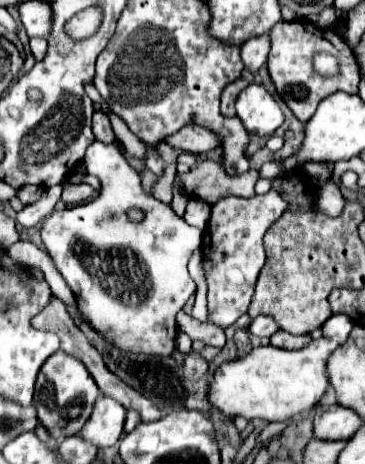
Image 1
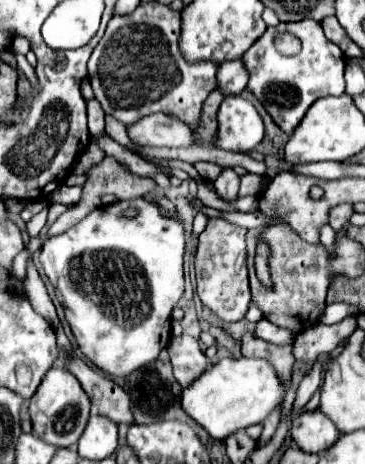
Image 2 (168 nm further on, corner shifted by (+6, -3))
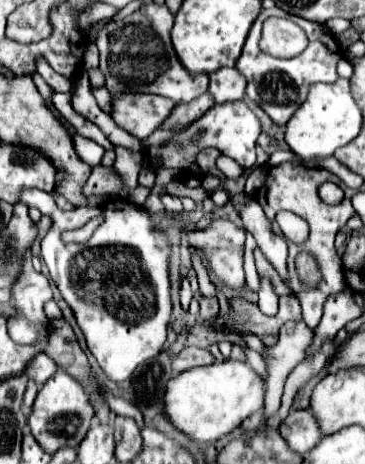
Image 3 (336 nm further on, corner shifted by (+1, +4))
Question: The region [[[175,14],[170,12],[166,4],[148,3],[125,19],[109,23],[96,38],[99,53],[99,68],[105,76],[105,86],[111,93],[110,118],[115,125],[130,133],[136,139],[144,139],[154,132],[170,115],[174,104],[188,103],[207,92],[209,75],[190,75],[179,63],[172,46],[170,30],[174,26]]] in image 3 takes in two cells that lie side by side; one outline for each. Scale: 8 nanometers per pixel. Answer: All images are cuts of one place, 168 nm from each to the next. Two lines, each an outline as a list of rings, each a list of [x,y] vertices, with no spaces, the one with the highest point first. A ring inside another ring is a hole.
[[[148,3],[125,19],[109,23],[96,38],[99,53],[99,68],[105,76],[105,86],[111,95],[125,92],[152,93],[161,95],[177,103],[188,103],[207,92],[209,75],[190,75],[179,63],[172,46],[170,30],[174,26],[175,14],[170,12],[166,4]]]
[[[125,92],[111,96],[109,115],[118,128],[141,140],[167,119],[174,104],[161,95]]]

